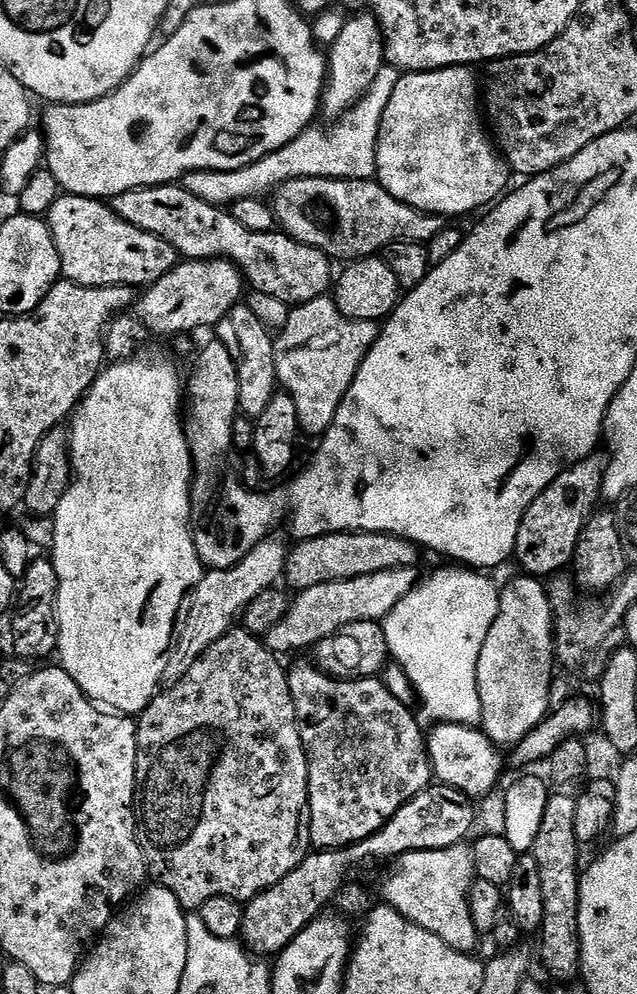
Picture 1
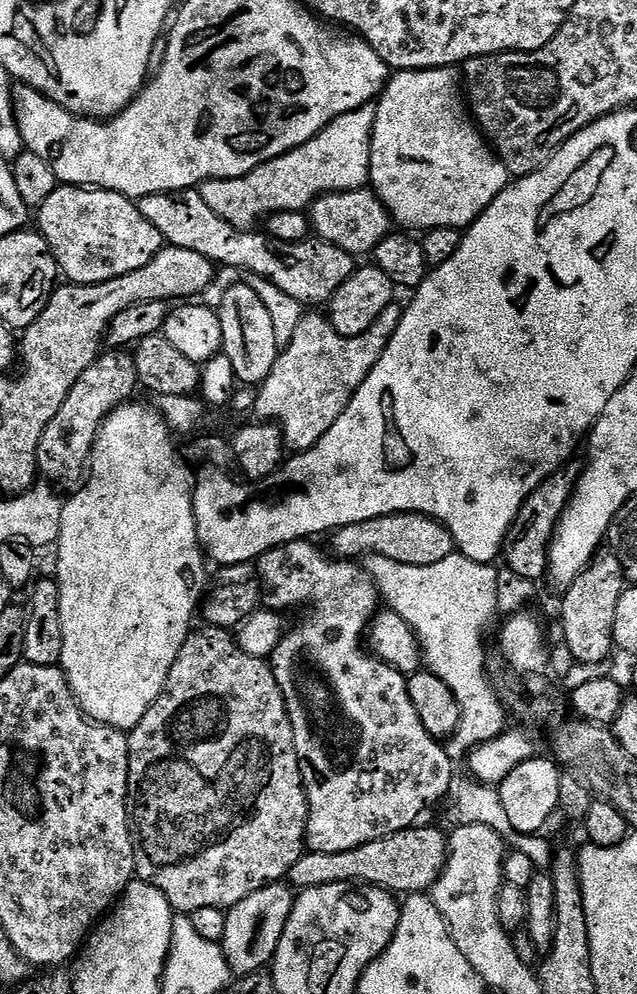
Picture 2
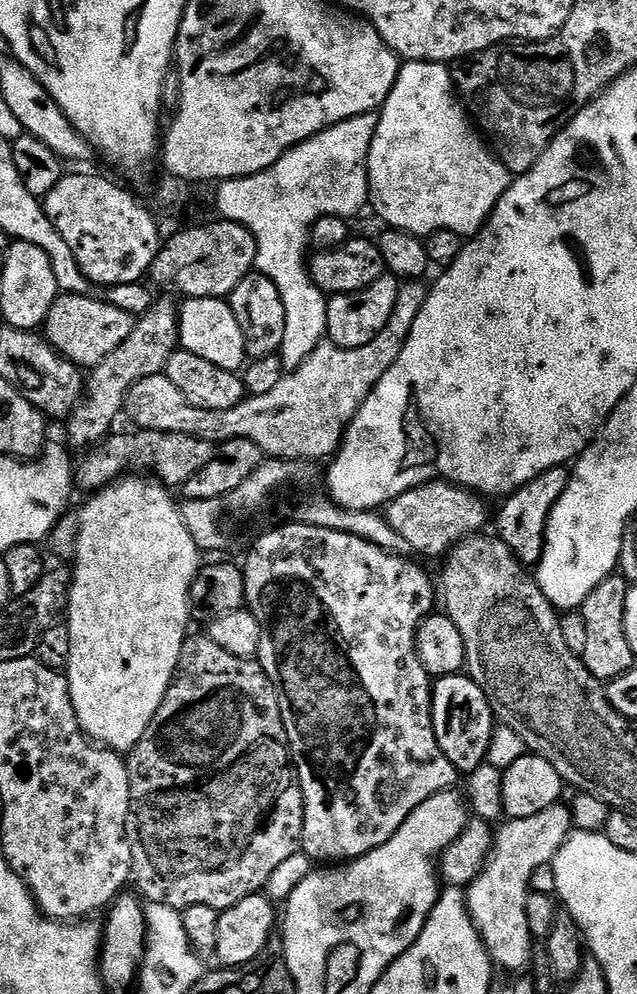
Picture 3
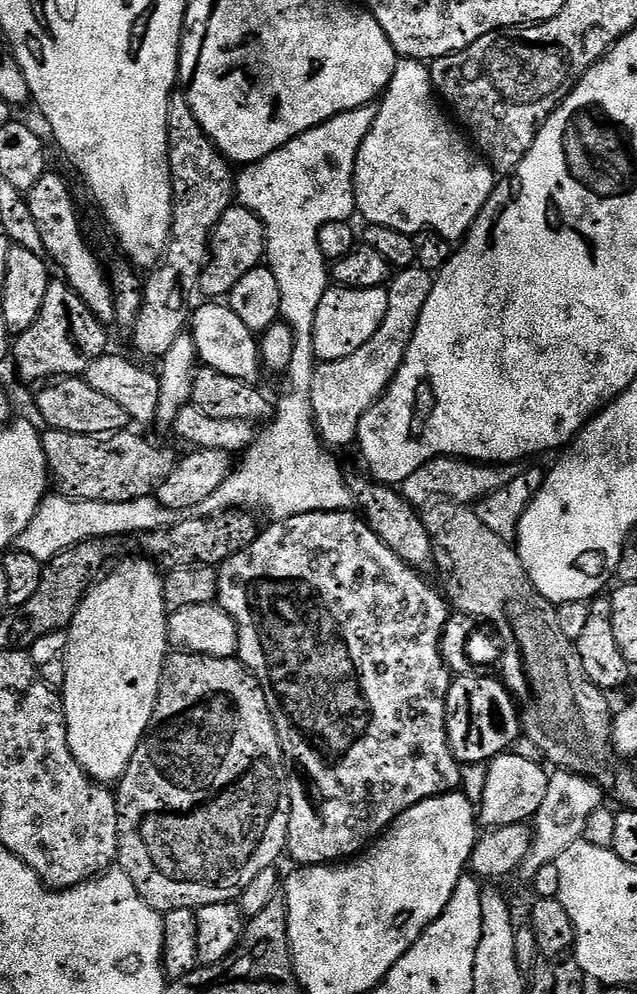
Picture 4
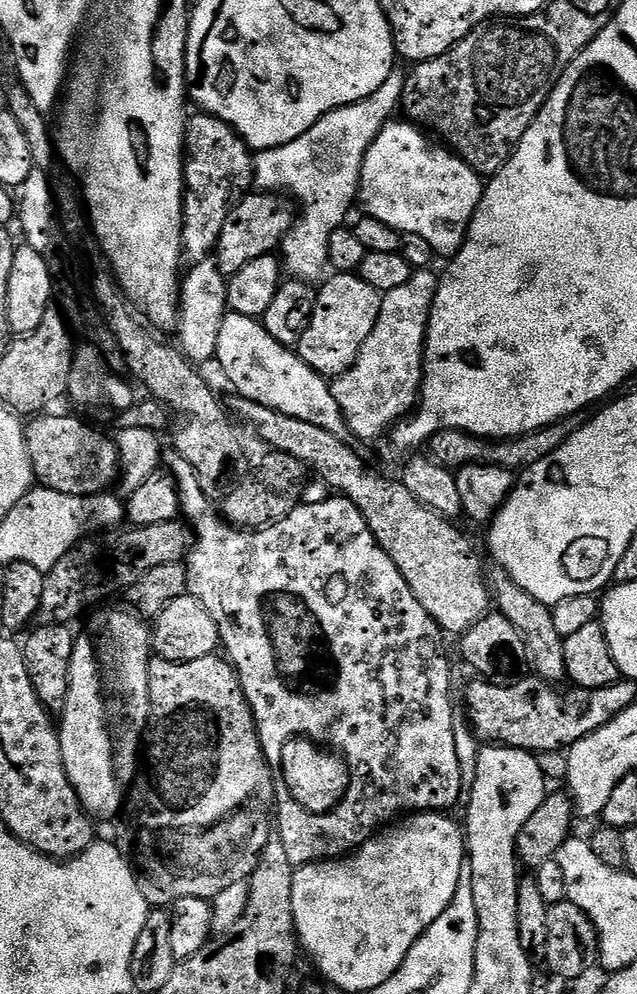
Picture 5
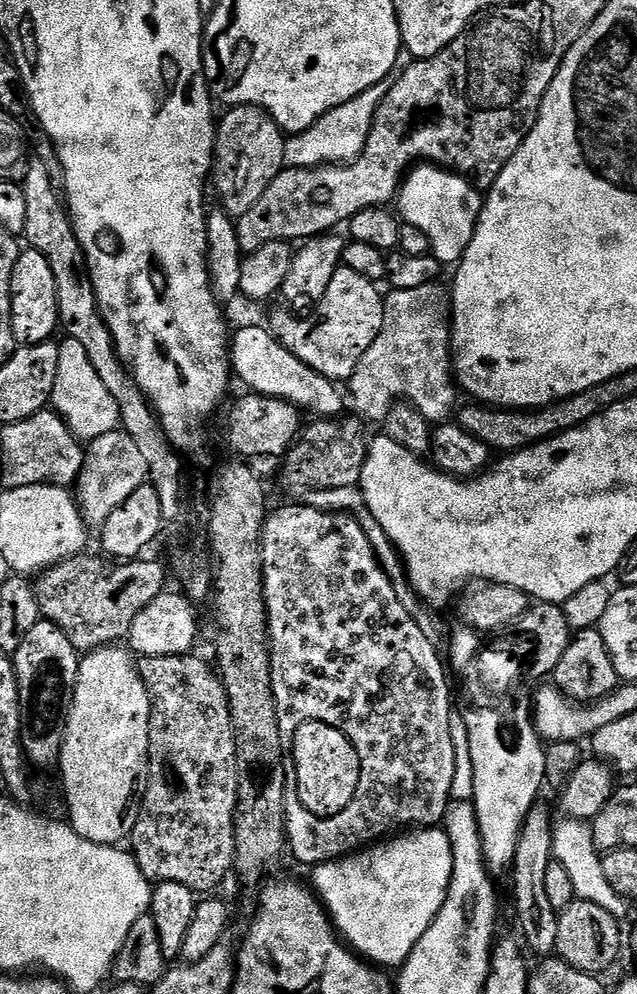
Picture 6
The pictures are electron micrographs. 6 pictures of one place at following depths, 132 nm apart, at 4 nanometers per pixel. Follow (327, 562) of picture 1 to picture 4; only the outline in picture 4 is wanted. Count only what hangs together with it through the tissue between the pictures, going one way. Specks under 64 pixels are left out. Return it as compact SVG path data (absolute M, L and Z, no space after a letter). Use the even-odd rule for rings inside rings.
M439 456L426 462L426 466L418 466L418 470L414 470L414 474L404 480L402 495L414 506L431 505L434 498L472 506L502 490L502 486L510 486L510 482L514 482L514 478L518 478L521 471L519 463L477 464L475 460L462 460L459 456Z

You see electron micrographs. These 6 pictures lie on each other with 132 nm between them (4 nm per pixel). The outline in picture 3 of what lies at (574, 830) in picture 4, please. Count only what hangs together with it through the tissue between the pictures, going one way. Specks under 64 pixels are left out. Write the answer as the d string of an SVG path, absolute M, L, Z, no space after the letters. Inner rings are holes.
M560 802L552 804L530 818L505 819L505 824L495 829L488 863L466 889L468 912L476 933L497 969L520 972L532 963L534 937L526 922L526 902L534 870L551 864L574 830L570 807L562 805Z

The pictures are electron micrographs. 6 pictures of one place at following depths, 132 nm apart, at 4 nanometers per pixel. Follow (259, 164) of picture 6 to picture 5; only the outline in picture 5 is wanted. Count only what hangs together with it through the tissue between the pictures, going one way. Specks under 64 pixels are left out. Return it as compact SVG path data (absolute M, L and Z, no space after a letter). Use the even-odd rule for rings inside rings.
M196 114L191 117L188 123L188 134L186 137L186 163L184 166L184 182L186 185L187 195L190 197L185 199L184 202L184 255L191 261L193 265L201 264L203 260L209 259L217 251L220 243L220 235L222 230L226 226L226 218L230 218L232 209L244 199L245 196L249 195L254 188L254 152L253 149L249 148L248 144L240 137L232 127L226 122L222 122L216 116L209 116L207 114Z

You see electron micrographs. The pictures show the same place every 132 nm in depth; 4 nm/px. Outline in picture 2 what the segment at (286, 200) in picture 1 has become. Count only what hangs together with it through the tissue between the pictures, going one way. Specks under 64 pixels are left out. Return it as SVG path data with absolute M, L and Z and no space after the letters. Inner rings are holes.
M363 187L349 192L328 192L317 198L310 209L310 228L319 239L346 250L351 256L363 258L367 252L375 253L378 242L393 231L394 221L376 193Z

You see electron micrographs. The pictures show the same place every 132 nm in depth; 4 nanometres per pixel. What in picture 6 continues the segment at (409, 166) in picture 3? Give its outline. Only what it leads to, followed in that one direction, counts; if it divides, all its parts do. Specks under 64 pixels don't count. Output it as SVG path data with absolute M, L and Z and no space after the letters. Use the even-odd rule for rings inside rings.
M424 162L413 167L404 177L398 193L398 205L400 204L398 216L403 223L418 226L418 230L422 230L422 234L426 234L426 238L430 238L431 255L435 256L441 265L455 266L466 254L466 246L470 246L470 242L474 238L481 203L481 193L465 177L457 176L455 172L447 168Z

